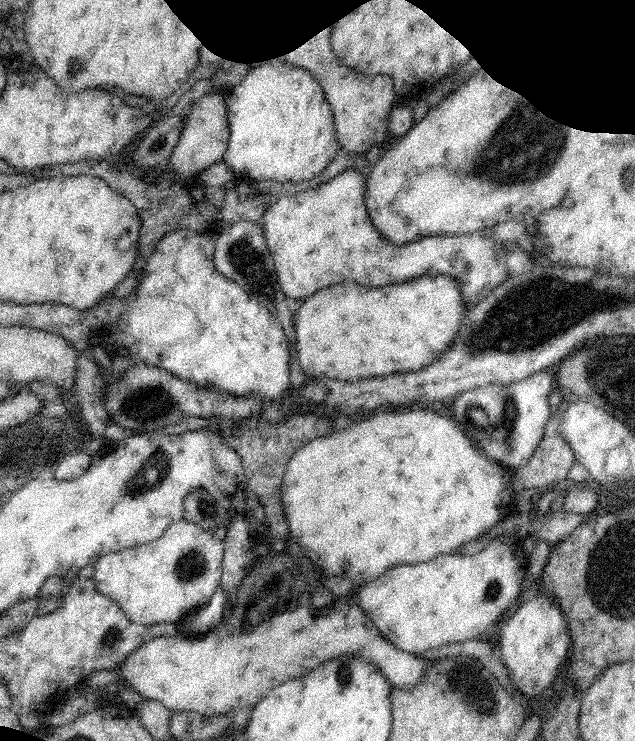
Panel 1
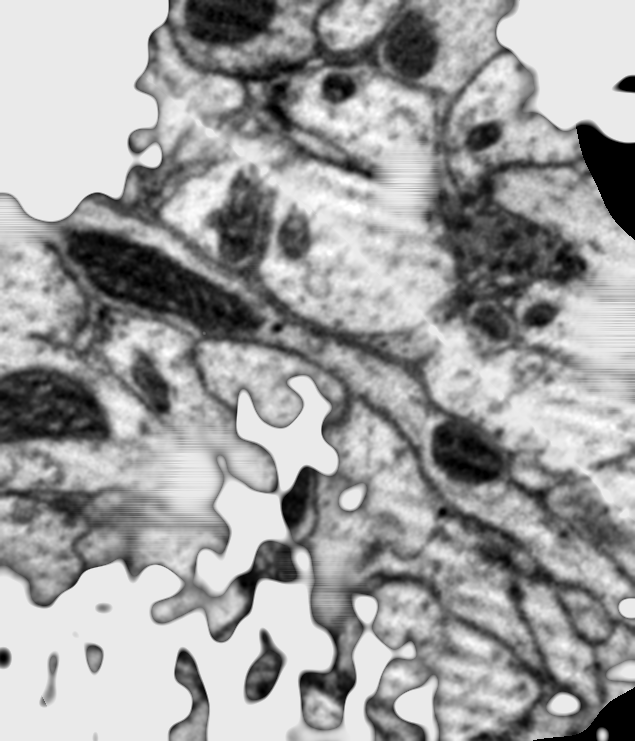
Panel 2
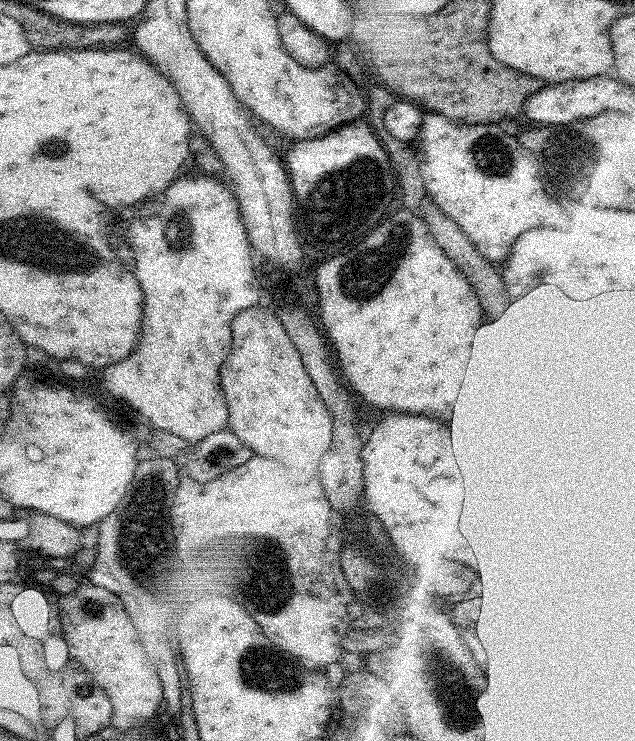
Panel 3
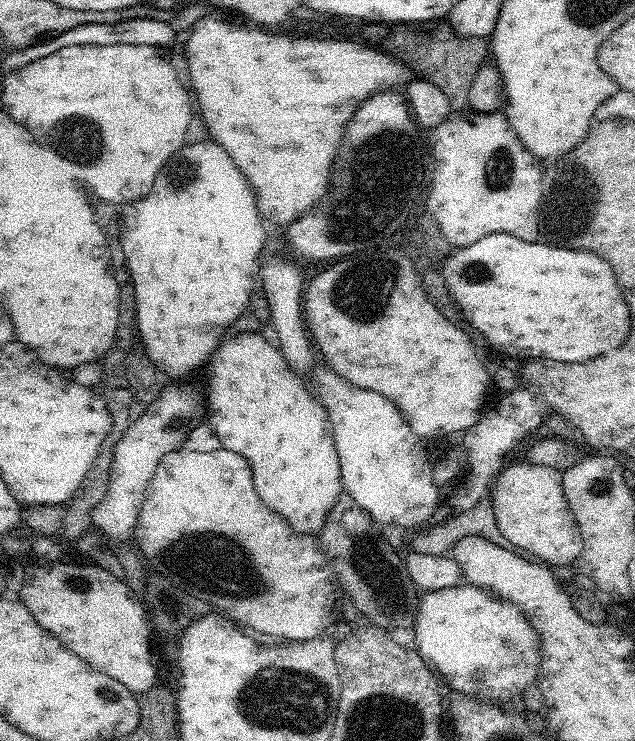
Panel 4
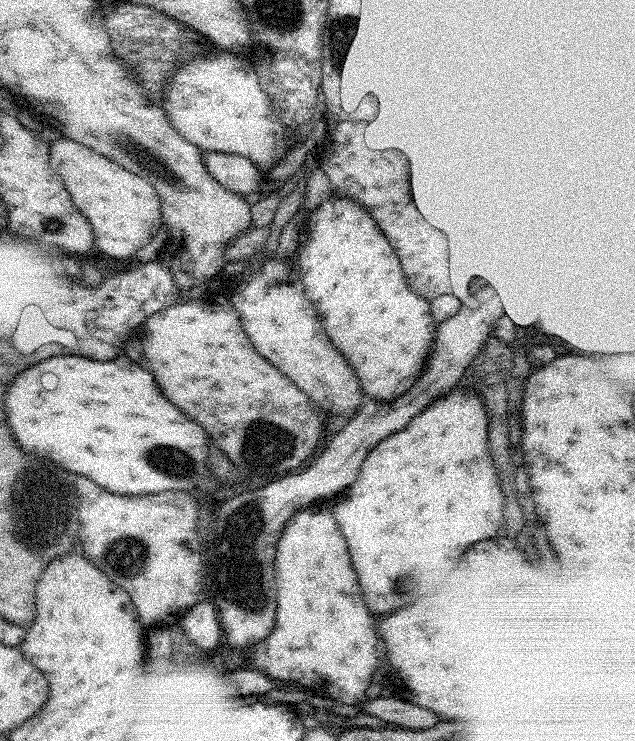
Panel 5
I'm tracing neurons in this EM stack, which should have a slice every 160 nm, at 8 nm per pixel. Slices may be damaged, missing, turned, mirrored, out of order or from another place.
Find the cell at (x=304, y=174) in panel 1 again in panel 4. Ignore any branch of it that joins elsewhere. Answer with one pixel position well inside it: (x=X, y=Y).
(x=43, y=431)

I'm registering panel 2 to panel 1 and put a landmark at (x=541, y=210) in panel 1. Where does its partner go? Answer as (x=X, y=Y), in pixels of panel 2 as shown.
(x=56, y=343)

